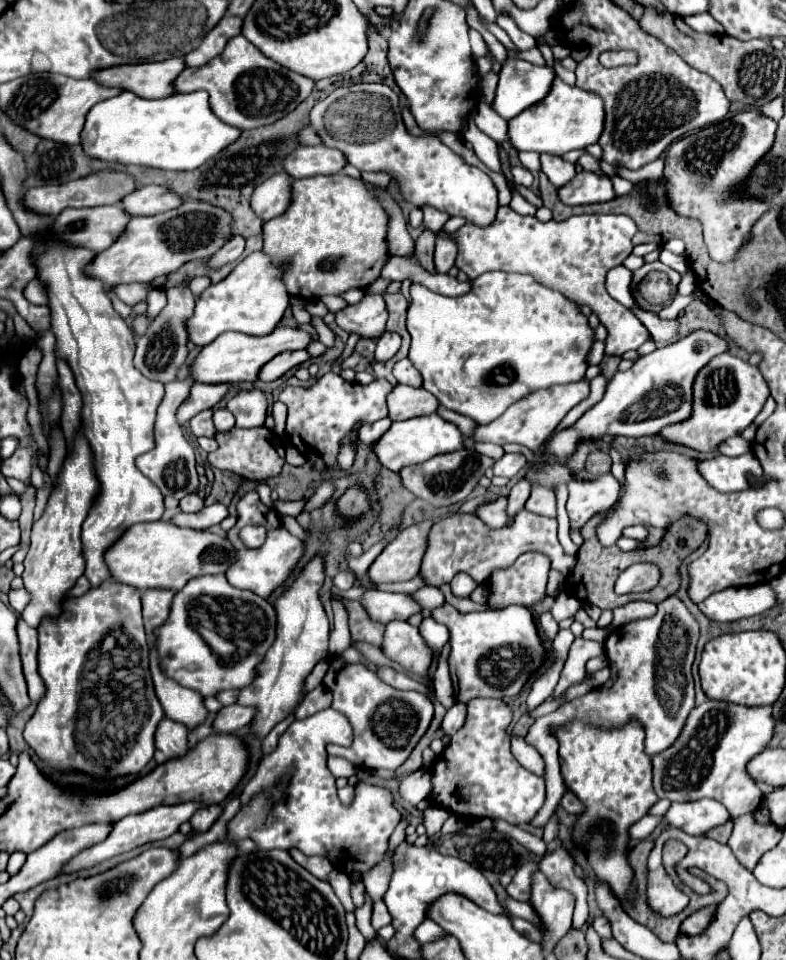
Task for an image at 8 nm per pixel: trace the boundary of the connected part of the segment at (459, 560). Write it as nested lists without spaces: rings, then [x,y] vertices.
[[[527,509],[515,515],[515,523],[509,529],[490,529],[474,514],[453,513],[439,519],[429,533],[429,549],[423,557],[421,575],[429,587],[451,583],[457,573],[467,573],[475,581],[485,583],[495,567],[509,567],[521,553],[539,551],[551,559],[551,568],[568,575],[575,565],[575,556],[567,556],[557,541],[557,519],[549,519]]]

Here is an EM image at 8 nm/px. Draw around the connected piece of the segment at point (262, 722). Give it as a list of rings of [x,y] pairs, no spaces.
[[[313,559],[299,579],[277,599],[277,639],[267,651],[263,663],[259,665],[259,677],[245,689],[241,689],[239,705],[255,705],[257,715],[253,719],[253,731],[265,737],[281,719],[285,719],[301,701],[303,683],[313,671],[315,663],[327,657],[329,641],[329,621],[325,609],[319,601],[319,587],[323,585],[323,561]]]

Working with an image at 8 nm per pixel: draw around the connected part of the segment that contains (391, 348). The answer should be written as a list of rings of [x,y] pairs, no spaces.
[[[383,333],[377,339],[375,349],[375,361],[389,361],[401,347],[401,337],[397,333]]]

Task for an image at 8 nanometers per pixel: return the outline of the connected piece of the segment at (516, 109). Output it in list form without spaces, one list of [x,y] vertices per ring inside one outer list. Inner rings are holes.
[[[507,57],[501,65],[493,111],[511,121],[527,107],[543,101],[549,95],[555,77],[555,71],[547,65],[537,67],[523,59]]]

